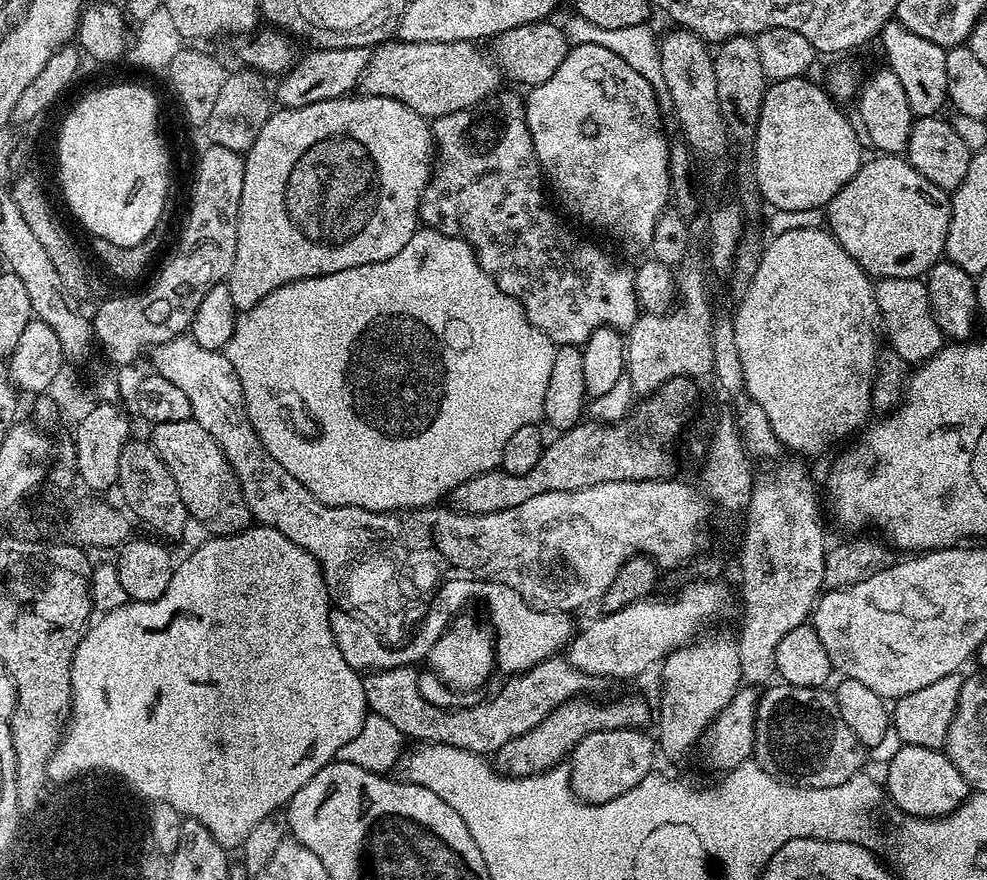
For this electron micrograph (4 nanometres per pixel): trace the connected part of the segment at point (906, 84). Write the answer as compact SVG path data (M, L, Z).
M889 22L878 40L879 43L884 43L887 67L898 77L898 82L902 82L902 90L906 93L906 102L910 102L913 117L937 115L941 111L939 108L949 103L946 86L946 50L906 30L899 22Z

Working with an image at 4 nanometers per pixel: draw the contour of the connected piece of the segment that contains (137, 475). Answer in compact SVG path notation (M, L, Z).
M129 439L124 445L120 457L118 458L118 493L125 500L127 511L131 513L137 521L153 528L155 535L160 538L164 536L180 536L184 532L184 527L190 524L190 517L186 506L182 502L182 497L178 494L177 483L170 474L168 463L152 448L147 439Z

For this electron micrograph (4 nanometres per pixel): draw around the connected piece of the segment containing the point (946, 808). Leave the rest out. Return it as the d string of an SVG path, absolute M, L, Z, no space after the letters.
M900 744L897 752L888 760L888 792L886 788L886 796L889 796L898 807L905 813L908 818L935 818L937 816L949 816L955 808L959 808L970 795L970 789L966 778L962 778L962 774L958 774L958 766L954 766L954 762L950 762L947 752L939 748L927 748L926 746L910 746L909 744Z

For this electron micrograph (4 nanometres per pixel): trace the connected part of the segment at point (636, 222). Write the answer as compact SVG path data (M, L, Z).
M577 44L569 47L566 58L558 70L546 82L535 85L532 92L526 96L524 113L526 114L526 126L530 130L530 138L534 142L534 154L540 163L541 173L546 177L547 183L556 191L556 196L573 212L574 215L580 216L584 224L589 224L592 228L597 228L600 232L605 232L608 236L613 236L620 243L620 248L630 255L639 257L641 254L648 252L650 242L654 238L654 222L663 214L665 208L670 204L671 193L671 176L668 173L668 154L670 140L664 137L664 128L660 125L660 104L661 101L656 95L656 91L634 70L634 66L626 66L618 54L606 50L606 46L594 46L593 44Z

